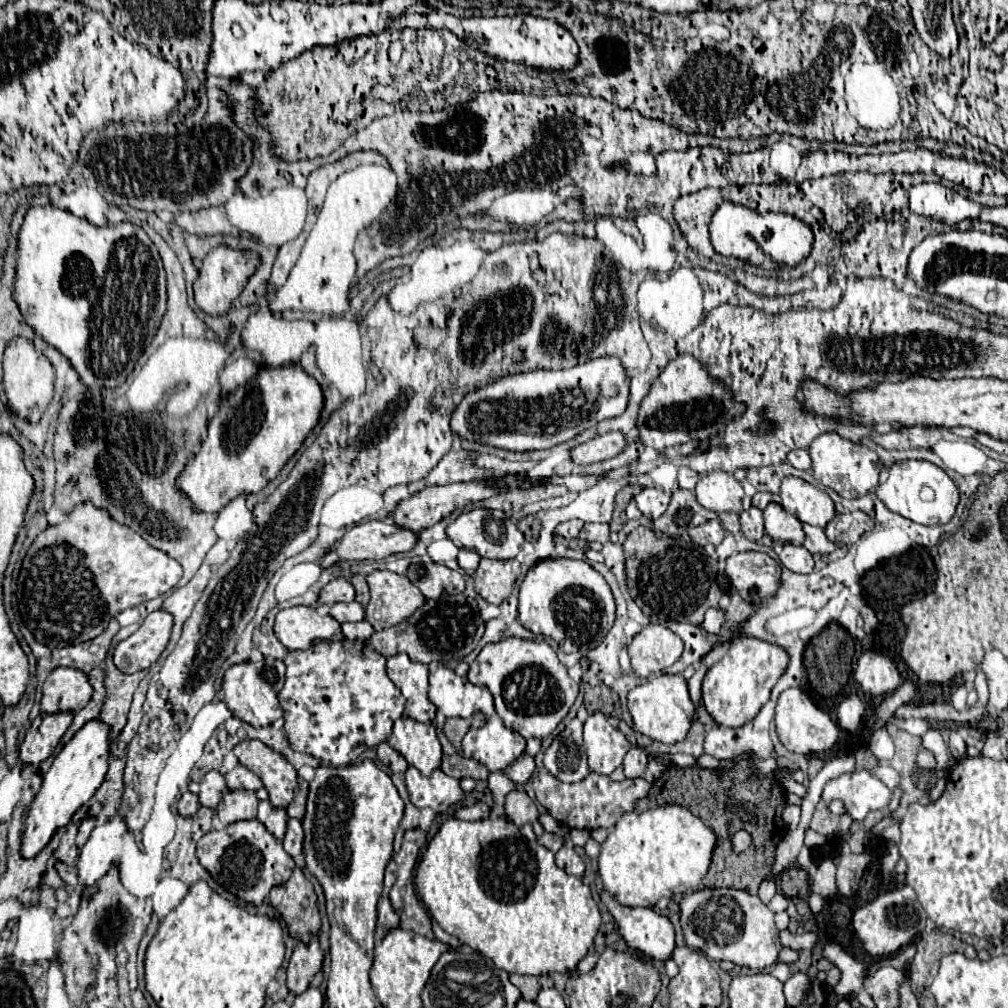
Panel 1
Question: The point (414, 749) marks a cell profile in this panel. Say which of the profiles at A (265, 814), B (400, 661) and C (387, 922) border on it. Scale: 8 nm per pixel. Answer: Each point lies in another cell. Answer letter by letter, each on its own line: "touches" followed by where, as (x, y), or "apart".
A: apart
B: touches (417, 720)
C: apart

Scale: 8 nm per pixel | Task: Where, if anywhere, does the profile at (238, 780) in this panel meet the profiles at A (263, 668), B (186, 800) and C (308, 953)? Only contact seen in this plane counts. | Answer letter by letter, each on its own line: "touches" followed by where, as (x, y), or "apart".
A: apart
B: apart
C: apart

